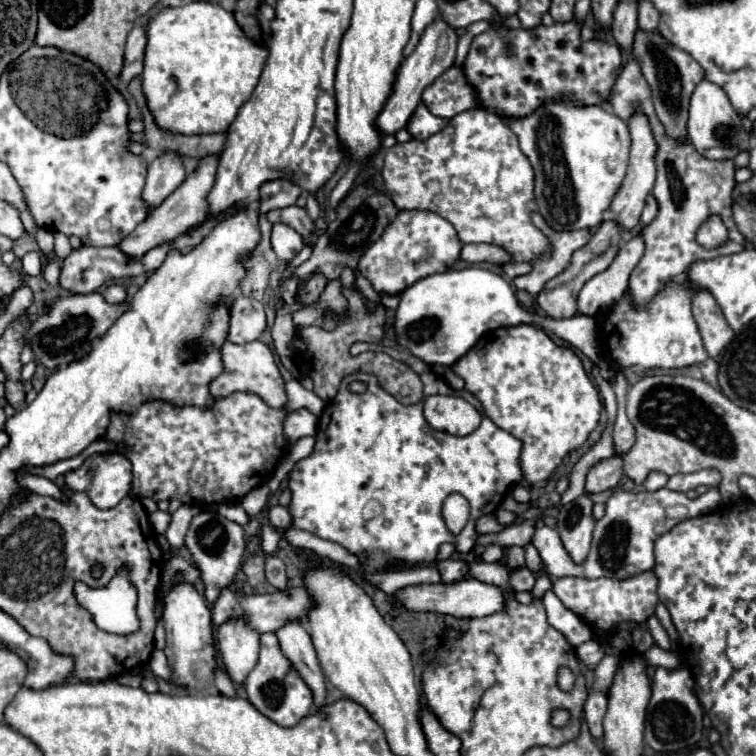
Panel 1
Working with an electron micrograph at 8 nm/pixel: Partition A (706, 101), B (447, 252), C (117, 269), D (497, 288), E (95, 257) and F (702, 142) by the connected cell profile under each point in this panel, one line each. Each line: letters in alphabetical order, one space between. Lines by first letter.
A F
B
C E
D

